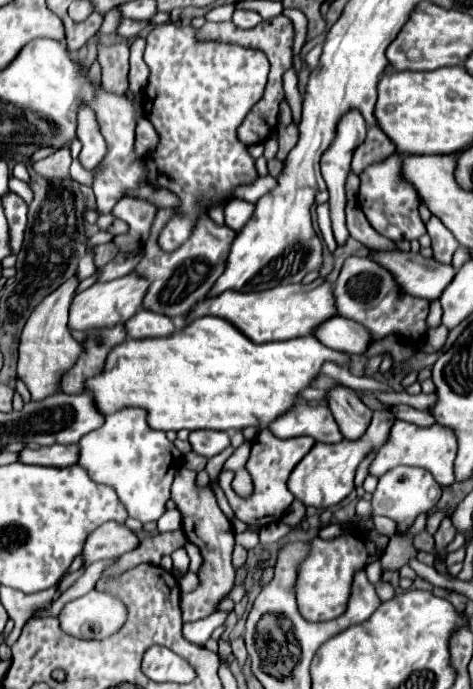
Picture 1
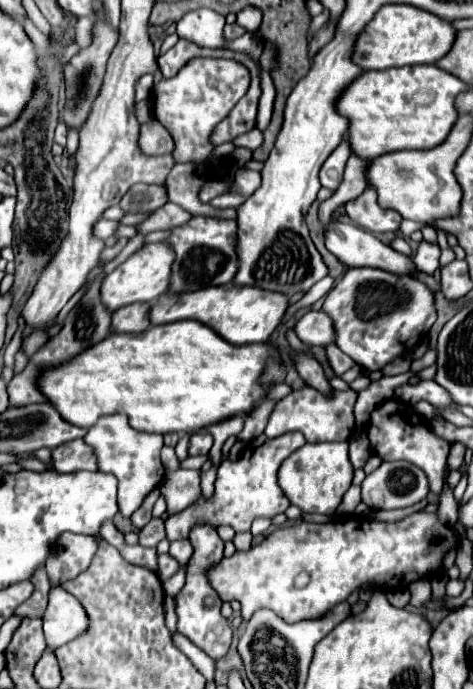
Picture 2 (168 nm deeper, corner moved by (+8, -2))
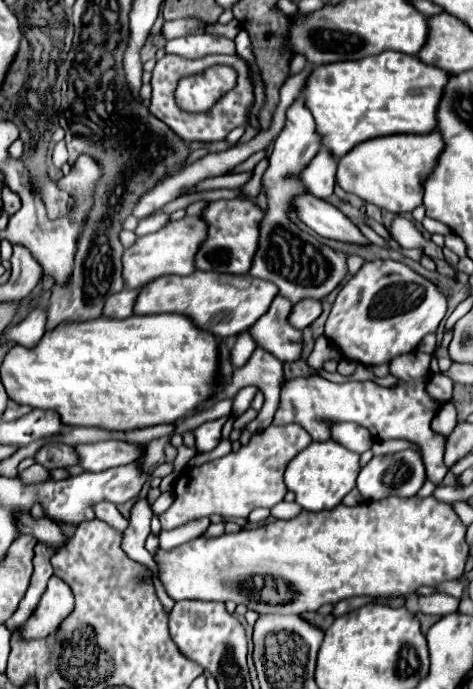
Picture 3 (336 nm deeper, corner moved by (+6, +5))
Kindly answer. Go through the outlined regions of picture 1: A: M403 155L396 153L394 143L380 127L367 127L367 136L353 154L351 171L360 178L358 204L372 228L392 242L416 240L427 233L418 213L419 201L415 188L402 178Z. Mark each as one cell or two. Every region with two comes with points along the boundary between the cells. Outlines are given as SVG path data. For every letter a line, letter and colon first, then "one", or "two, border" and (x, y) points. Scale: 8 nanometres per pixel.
A: two, border (395, 153), (392, 153), (380, 162), (370, 164), (359, 176)

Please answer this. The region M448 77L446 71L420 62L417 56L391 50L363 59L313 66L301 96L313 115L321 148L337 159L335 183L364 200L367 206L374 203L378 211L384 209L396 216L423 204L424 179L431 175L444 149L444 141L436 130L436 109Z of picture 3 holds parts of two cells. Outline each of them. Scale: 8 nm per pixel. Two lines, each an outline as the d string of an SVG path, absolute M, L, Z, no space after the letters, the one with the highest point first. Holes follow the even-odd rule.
M381 51L363 59L313 66L302 88L304 105L312 113L321 148L337 159L367 139L396 134L432 134L437 103L449 74L420 62L417 56Z
M439 130L432 134L396 134L367 139L337 158L335 183L346 193L364 200L367 206L378 205L378 211L384 209L396 216L410 213L423 204L424 179L431 175L443 144Z

